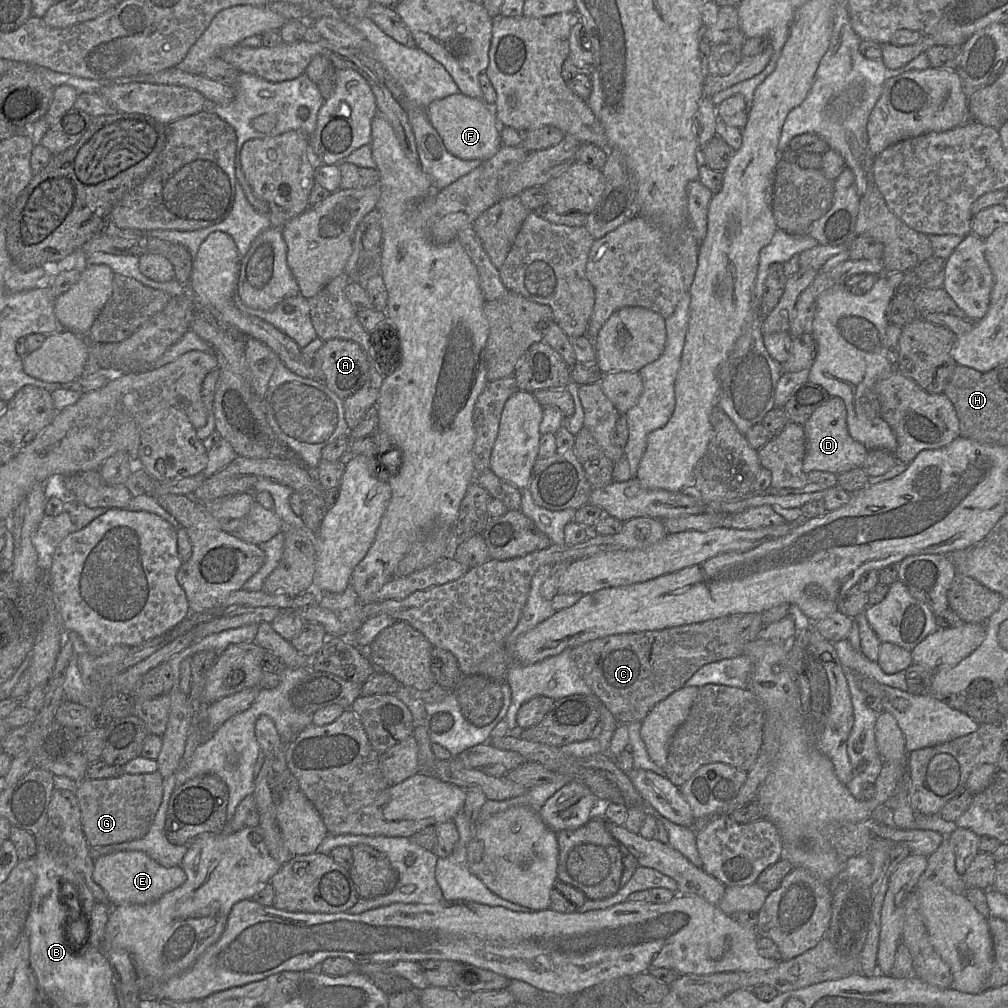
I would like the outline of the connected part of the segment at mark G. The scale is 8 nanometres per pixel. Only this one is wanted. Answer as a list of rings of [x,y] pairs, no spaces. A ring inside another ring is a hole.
[[[156,771],[79,781],[75,794],[81,812],[82,829],[91,849],[143,838],[161,804],[164,779]]]

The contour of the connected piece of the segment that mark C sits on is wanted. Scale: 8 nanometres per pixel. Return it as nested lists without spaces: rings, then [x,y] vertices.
[[[751,613],[751,614],[733,614],[712,620],[707,620],[701,623],[693,623],[687,625],[681,625],[676,627],[664,628],[661,630],[651,630],[636,633],[625,633],[610,635],[603,638],[597,638],[590,640],[581,645],[572,648],[572,659],[578,668],[579,674],[586,682],[586,684],[592,689],[593,693],[601,700],[601,702],[606,706],[606,708],[611,711],[615,716],[616,720],[620,724],[628,724],[632,721],[642,721],[649,712],[654,708],[656,704],[667,698],[673,692],[679,690],[685,686],[686,681],[692,677],[692,675],[698,671],[702,666],[720,661],[727,658],[734,658],[742,654],[744,648],[744,643],[754,640],[764,625],[762,620],[762,613]]]

